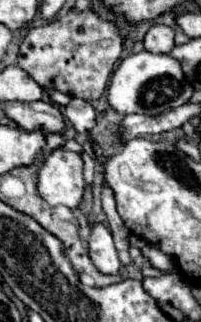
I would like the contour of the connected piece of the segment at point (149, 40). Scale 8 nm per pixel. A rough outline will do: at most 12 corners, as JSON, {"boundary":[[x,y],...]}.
{"boundary":[[155,24],[145,34],[145,50],[171,52],[173,28]]}

